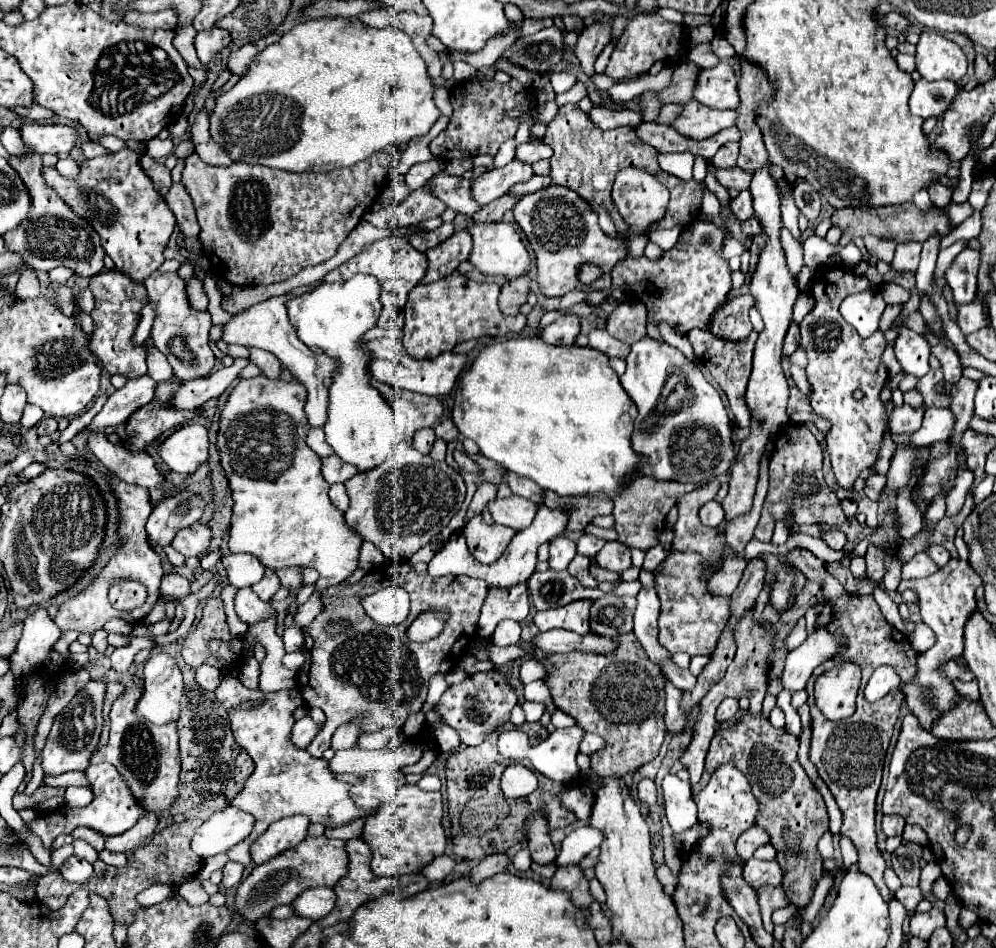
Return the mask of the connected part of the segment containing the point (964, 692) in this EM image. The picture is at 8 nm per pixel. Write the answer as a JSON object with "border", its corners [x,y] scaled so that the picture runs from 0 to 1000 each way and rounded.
{"border":[[[980,715],[973,719],[957,717],[956,722],[960,729],[966,734],[969,734],[969,736],[973,736],[974,738],[977,738],[977,741],[981,741],[981,738],[984,737],[982,718]]]}

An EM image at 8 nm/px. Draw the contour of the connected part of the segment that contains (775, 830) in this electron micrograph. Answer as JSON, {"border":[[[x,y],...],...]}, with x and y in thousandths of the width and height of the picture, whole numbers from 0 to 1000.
{"border":[[[748,751],[736,770],[720,770],[710,793],[708,814],[704,825],[696,829],[696,838],[712,825],[714,814],[718,814],[724,806],[736,806],[748,816],[758,842],[762,844],[758,869],[770,876],[774,890],[780,895],[780,909],[786,916],[786,939],[794,954],[806,958],[812,954],[816,937],[826,922],[826,905],[820,899],[820,886],[832,876],[832,861],[824,838],[818,833],[800,802],[800,789],[802,781],[796,774],[774,766],[766,753]]]}

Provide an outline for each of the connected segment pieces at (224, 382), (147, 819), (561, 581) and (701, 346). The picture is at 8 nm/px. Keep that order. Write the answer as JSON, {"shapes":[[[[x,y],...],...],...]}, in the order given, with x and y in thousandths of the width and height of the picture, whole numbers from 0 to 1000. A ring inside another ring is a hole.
{"shapes":[[[[236,378],[230,388],[224,388],[220,392],[212,392],[206,399],[190,401],[174,416],[174,420],[170,424],[180,432],[200,430],[210,420],[220,420],[234,405],[234,401],[240,397],[240,392],[248,384],[250,384],[250,378]]],[[[148,857],[134,873],[130,873],[126,880],[117,880],[113,884],[105,884],[105,897],[109,899],[134,899],[154,880],[158,871],[158,861],[154,857]]],[[[547,601],[547,603],[537,603],[531,614],[529,614],[531,627],[535,631],[535,637],[539,643],[551,643],[551,641],[561,641],[571,635],[583,633],[583,631],[593,631],[599,633],[607,629],[601,620],[587,620],[581,616],[579,610],[575,610],[569,601],[557,603],[557,601]]],[[[692,348],[690,357],[698,369],[698,373],[704,378],[704,382],[710,386],[710,390],[714,392],[714,397],[718,399],[718,403],[722,405],[722,409],[730,416],[732,420],[732,428],[736,432],[738,445],[742,451],[752,451],[754,449],[754,437],[752,437],[752,428],[748,428],[748,407],[752,403],[752,390],[756,388],[756,365],[760,359],[760,350],[756,348],[752,352],[752,357],[744,359],[744,361],[732,361],[732,359],[724,359],[718,357],[712,348]]]]}

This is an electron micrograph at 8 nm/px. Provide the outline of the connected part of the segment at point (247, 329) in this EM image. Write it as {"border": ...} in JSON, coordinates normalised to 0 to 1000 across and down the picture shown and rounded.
{"border":[[[320,295],[310,302],[298,303],[294,305],[294,308],[290,308],[290,310],[270,314],[264,321],[256,321],[252,325],[236,331],[232,335],[232,340],[226,342],[226,352],[224,352],[224,361],[228,361],[228,363],[236,361],[236,363],[242,363],[242,365],[258,365],[258,367],[274,371],[300,399],[300,403],[304,403],[304,407],[308,409],[308,416],[310,416],[308,418],[306,435],[308,435],[312,451],[324,449],[328,445],[328,409],[326,409],[326,405],[322,401],[326,401],[328,397],[332,397],[332,392],[336,388],[336,382],[332,378],[328,378],[326,373],[312,371],[302,359],[298,359],[296,348],[294,348],[294,344],[292,344],[292,340],[288,335],[286,319],[290,319],[290,314],[298,314],[298,312],[306,308],[311,308],[322,300],[323,297]]]}

